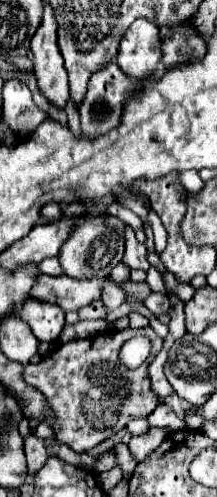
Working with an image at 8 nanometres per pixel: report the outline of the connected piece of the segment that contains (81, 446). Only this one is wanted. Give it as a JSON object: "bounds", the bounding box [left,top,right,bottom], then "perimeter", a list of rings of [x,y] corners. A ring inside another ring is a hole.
{"bounds":[24,327,164,453],"perimeter":[[[142,327],[138,331],[104,331],[88,339],[74,339],[54,349],[44,357],[42,363],[26,365],[24,381],[42,391],[54,409],[56,421],[52,429],[56,439],[70,445],[74,451],[84,453],[124,429],[128,421],[146,417],[154,411],[158,403],[150,389],[148,365],[160,353],[162,343],[164,341],[150,327]],[[134,335],[146,335],[152,341],[152,351],[138,369],[130,371],[118,365],[118,349],[126,339]]]}

